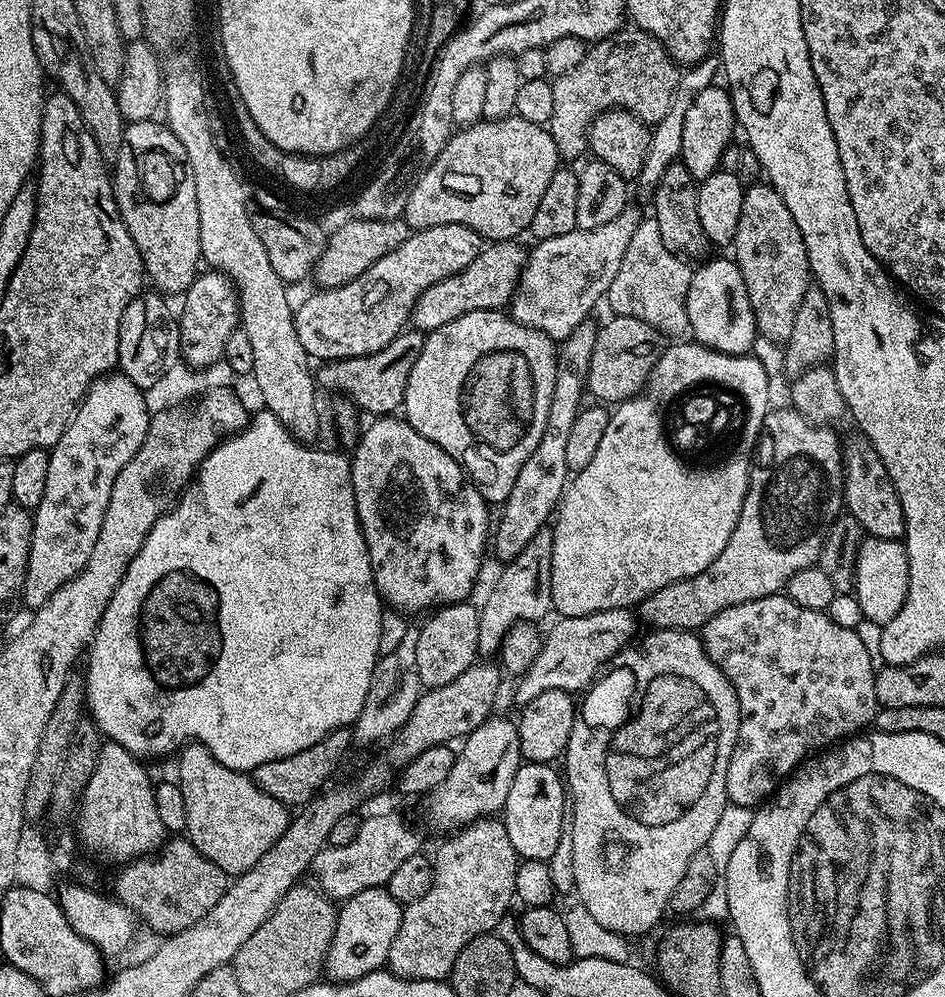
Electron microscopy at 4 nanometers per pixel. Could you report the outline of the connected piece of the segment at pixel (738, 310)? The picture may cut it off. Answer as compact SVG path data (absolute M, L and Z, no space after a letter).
M728 258L728 260L707 260L703 261L705 264L700 269L697 267L693 271L690 278L690 290L686 294L686 302L684 303L691 339L697 344L722 354L743 356L751 353L752 344L756 341L758 333L754 310L750 306L750 294L746 294L746 282L742 282L740 267L732 258Z

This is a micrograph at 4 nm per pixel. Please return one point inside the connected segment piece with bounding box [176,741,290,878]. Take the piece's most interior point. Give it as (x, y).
(230, 820)

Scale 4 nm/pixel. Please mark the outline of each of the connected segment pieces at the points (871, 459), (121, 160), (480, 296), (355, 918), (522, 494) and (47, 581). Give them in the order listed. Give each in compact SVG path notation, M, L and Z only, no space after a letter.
M852 430L848 437L843 437L842 463L842 504L847 515L856 519L861 533L874 538L901 539L904 534L902 504L898 502L890 474L886 474L886 466L882 466L882 458L878 458L878 450L874 450L872 443L860 431Z
M155 119L134 120L125 127L124 137L122 138L120 149L114 161L114 171L111 173L112 191L116 193L116 205L120 211L122 222L126 226L130 238L134 238L134 246L138 246L138 254L144 263L144 270L151 287L164 294L169 294L168 292L183 294L196 281L198 275L196 263L199 265L202 260L200 255L200 231L198 230L198 194L194 194L194 174L190 170L190 162L186 158L186 150L182 146L182 142L178 142L178 138L174 138L174 134L168 129L167 123L156 123L157 121Z
M516 240L485 243L480 249L478 258L474 258L474 262L470 262L470 266L466 266L466 270L458 270L458 274L450 274L450 278L442 278L442 282L434 282L434 286L430 286L420 295L418 302L414 302L412 307L411 327L415 331L427 334L446 326L446 322L454 322L454 318L462 318L462 314L470 314L474 310L503 309L511 301L512 292L516 288L516 283L520 281L520 275L527 260L526 248L523 248Z
M387 887L371 888L354 894L339 905L334 938L328 947L326 972L333 981L357 980L371 972L379 972L388 963L390 942L398 934L404 908L390 895Z
M585 322L578 325L565 340L559 341L556 381L554 394L550 398L550 414L546 414L546 430L542 430L542 438L538 438L538 446L534 446L534 454L522 462L522 470L518 470L518 478L514 478L514 490L510 490L510 498L499 509L500 521L494 524L494 548L496 544L496 556L500 562L513 560L522 554L526 542L530 542L530 538L534 538L534 534L553 519L570 483L566 466L566 441L574 426L574 418L578 418L585 403L590 354L594 354L597 331L595 323Z
M123 374L100 376L72 415L72 421L48 452L46 494L34 510L32 541L26 570L23 603L35 610L86 566L102 530L102 518L110 502L110 490L126 462L146 442L150 419L145 393Z

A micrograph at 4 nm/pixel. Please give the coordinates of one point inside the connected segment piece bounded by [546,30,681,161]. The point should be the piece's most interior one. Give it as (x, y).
(631, 70)

